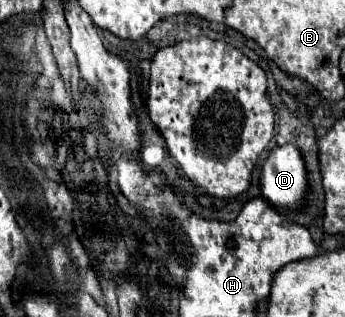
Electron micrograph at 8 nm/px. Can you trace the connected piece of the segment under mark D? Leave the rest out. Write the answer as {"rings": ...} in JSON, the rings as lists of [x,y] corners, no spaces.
{"rings":[[[296,145],[276,147],[260,169],[260,191],[276,207],[296,209],[306,197],[306,167]]]}

